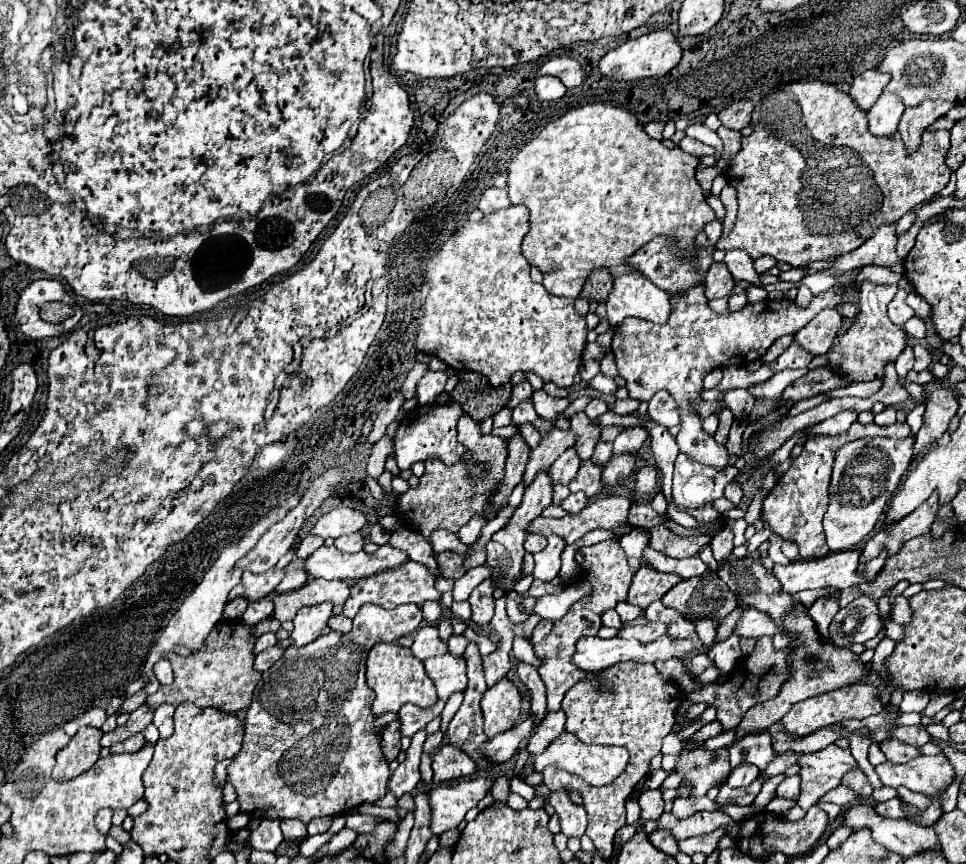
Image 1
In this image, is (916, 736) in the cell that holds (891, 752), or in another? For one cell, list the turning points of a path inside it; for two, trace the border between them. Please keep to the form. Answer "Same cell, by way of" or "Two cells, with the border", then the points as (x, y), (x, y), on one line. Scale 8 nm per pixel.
Two cells, with the border (886, 740), (900, 740), (901, 742), (911, 744), (911, 746), (920, 747)

